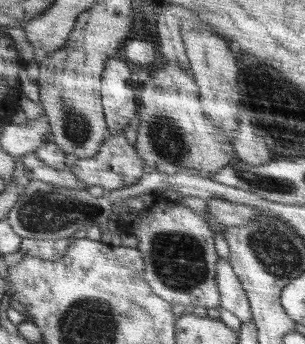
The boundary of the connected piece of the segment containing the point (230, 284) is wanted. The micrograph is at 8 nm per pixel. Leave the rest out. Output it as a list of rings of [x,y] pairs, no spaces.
[[[219,258],[216,266],[216,282],[222,308],[235,314],[242,323],[252,321],[248,298],[242,289],[239,278],[234,274],[227,258]]]

